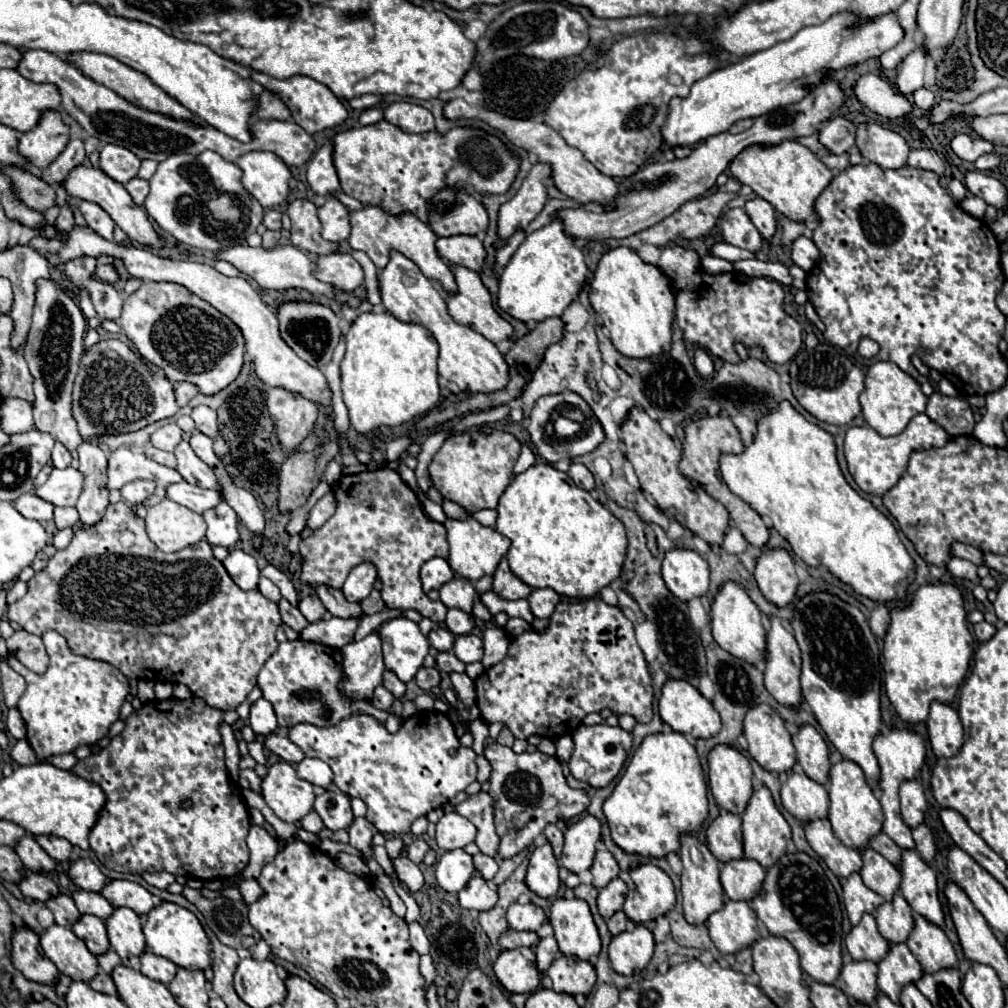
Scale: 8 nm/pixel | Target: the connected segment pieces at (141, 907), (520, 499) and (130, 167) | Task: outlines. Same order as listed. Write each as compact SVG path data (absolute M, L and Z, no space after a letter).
M110 880L102 894L114 904L114 908L132 908L138 916L144 916L154 908L154 896L130 880Z
M546 462L514 476L500 496L496 530L512 540L506 558L522 582L552 588L568 598L592 598L620 576L628 540L620 520L570 480L566 472Z
M106 144L100 150L100 168L104 174L108 174L112 180L126 184L138 174L140 160L136 154L130 150L116 146L116 144Z

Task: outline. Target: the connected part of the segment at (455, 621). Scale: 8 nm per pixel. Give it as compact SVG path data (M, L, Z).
M448 610L448 616L446 616L446 628L454 634L454 636L462 636L462 634L470 634L470 630L474 628L474 620L468 612L462 612L462 610Z

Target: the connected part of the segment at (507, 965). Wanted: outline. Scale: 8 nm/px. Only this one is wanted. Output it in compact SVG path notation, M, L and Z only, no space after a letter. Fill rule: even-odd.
M528 948L500 952L500 956L494 962L494 974L508 992L532 994L540 986L536 956L534 950Z

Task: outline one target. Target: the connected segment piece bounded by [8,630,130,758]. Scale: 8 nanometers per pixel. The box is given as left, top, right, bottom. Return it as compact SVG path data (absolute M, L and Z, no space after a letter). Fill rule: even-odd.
M48 630L42 634L42 640L50 656L46 674L34 674L14 656L8 658L8 664L28 682L28 688L18 702L18 710L28 730L26 740L38 758L48 758L72 752L84 744L96 744L104 738L112 722L118 720L120 706L124 704L124 696L128 696L130 688L126 676L112 664L74 654L62 634Z

